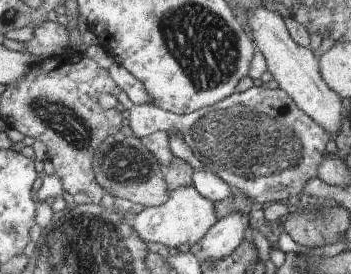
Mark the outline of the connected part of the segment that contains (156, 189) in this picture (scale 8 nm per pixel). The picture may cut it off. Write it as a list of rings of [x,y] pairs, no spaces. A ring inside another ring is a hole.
[[[126,130],[109,135],[97,147],[91,167],[104,193],[131,200],[136,209],[162,205],[170,195],[171,187],[165,180],[166,169],[140,139]]]

